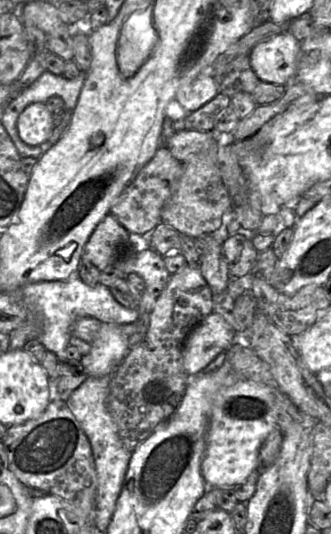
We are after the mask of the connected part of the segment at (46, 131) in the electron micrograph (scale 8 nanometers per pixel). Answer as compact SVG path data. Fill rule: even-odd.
M32 103L21 112L16 126L18 135L25 144L41 145L48 140L54 127L52 113L45 103Z

